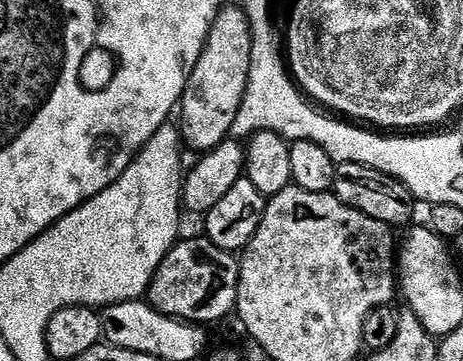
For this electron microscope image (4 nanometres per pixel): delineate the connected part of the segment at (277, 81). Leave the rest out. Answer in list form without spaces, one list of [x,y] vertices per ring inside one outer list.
[[[260,19],[258,41],[260,41],[258,43],[258,75],[253,75],[250,71],[246,86],[246,92],[250,94],[250,107],[240,105],[236,113],[236,121],[230,130],[233,138],[246,141],[256,131],[271,131],[277,135],[283,135],[287,141],[316,141],[316,145],[320,145],[324,153],[328,153],[328,157],[334,159],[335,164],[359,163],[366,157],[366,149],[370,149],[372,145],[386,147],[392,141],[392,133],[379,133],[377,130],[355,125],[345,118],[335,117],[333,114],[319,110],[303,94],[292,78],[284,58],[284,43],[277,26],[268,31],[264,19]]]

